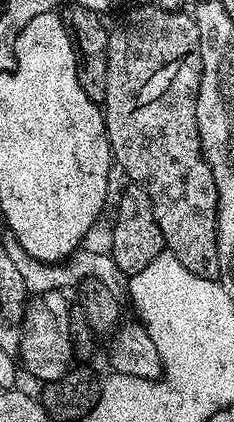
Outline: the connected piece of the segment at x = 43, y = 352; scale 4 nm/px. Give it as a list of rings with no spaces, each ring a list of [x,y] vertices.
[[[63,290],[37,295],[24,311],[24,330],[18,352],[19,362],[41,384],[65,375],[73,366],[72,334],[70,333],[70,299]]]

